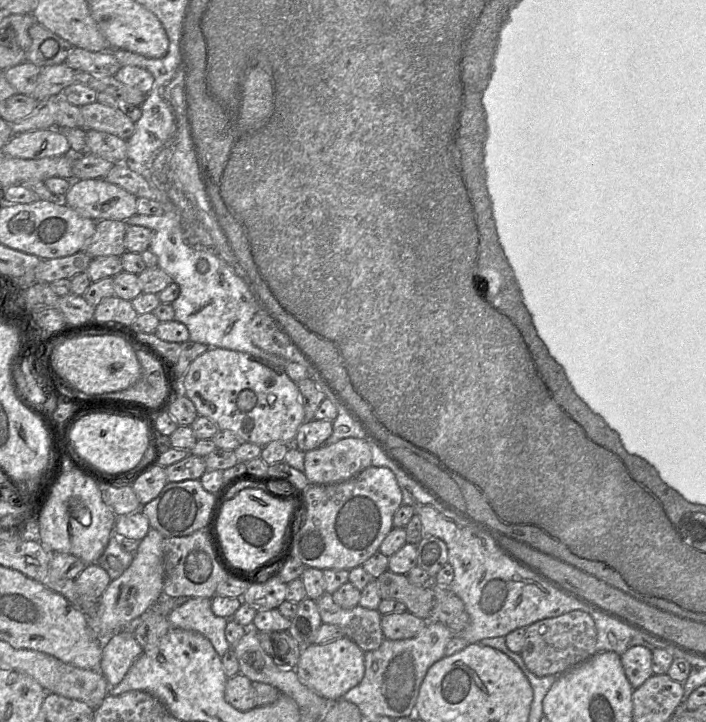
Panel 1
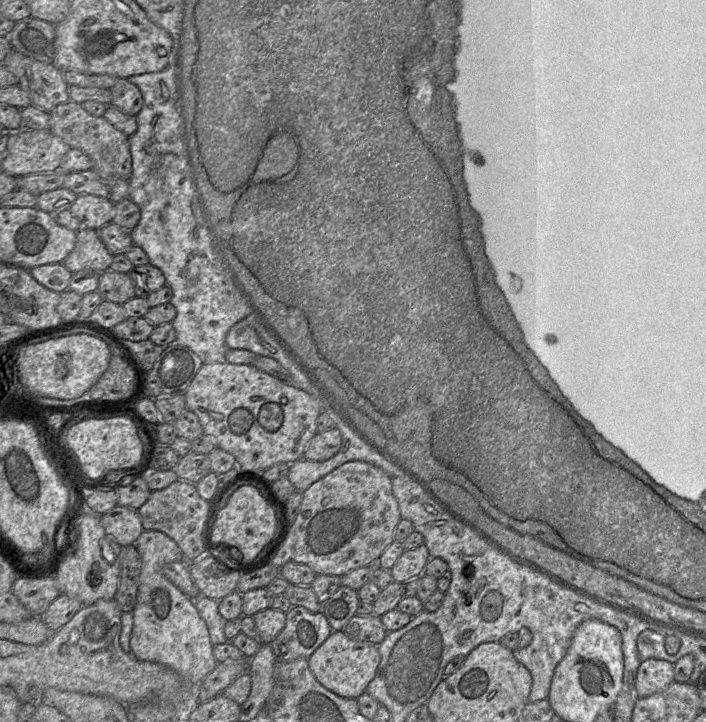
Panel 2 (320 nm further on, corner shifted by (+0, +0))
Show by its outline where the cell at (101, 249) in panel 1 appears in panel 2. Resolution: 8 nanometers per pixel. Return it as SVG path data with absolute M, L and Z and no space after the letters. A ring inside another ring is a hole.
M82 227L73 250L62 263L73 274L81 270L105 272L112 261L113 255L102 242L99 231Z

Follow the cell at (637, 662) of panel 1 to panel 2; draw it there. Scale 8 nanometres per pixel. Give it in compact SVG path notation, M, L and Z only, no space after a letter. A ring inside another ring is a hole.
M648 659L640 663L635 688L640 698L646 698L668 688L674 682L674 665L665 660Z

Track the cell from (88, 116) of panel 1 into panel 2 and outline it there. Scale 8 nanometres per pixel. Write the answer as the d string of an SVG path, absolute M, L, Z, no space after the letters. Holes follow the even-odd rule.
M70 100L50 112L50 130L71 148L86 153L93 161L93 169L100 175L130 180L132 156L129 137L116 129L104 116L94 116L82 104Z

